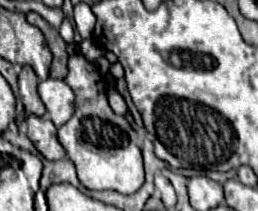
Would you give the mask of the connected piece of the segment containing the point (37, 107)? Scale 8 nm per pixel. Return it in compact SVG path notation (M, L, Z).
M24 65L18 75L18 85L20 85L20 97L22 97L22 103L26 105L26 111L34 113L34 115L44 115L44 107L38 97L38 91L36 91L38 77L36 77L34 69Z

